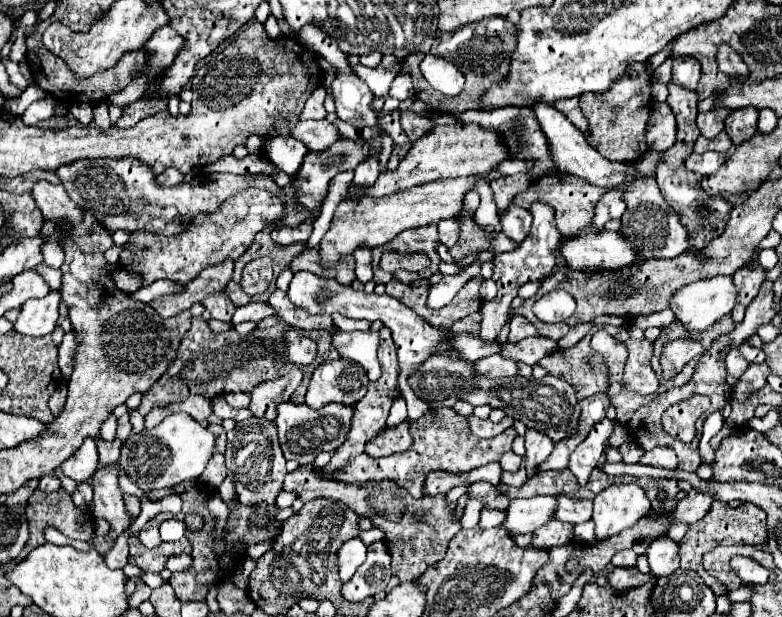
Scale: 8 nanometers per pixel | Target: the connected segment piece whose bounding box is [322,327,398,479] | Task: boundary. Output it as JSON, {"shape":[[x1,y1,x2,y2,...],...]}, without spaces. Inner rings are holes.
{"shape":[[382,327,382,329,380,329,380,339,382,339,382,343,380,343,380,349,378,349,378,359,380,359,380,365,382,365,382,377,380,377,378,381,370,383,366,397,356,403,348,437,346,437,346,441,336,449,332,461,322,469,322,477,324,477,324,479,330,479,332,471,342,469,354,455,364,453,364,445,366,445,370,439,374,439,374,437,380,433,380,429,384,427,384,423,386,423,386,417,388,417,388,411,390,411,390,405,392,405,392,395,396,393,398,363,396,363,396,351,394,351,394,341,392,341,392,337,390,337,390,329]]}

